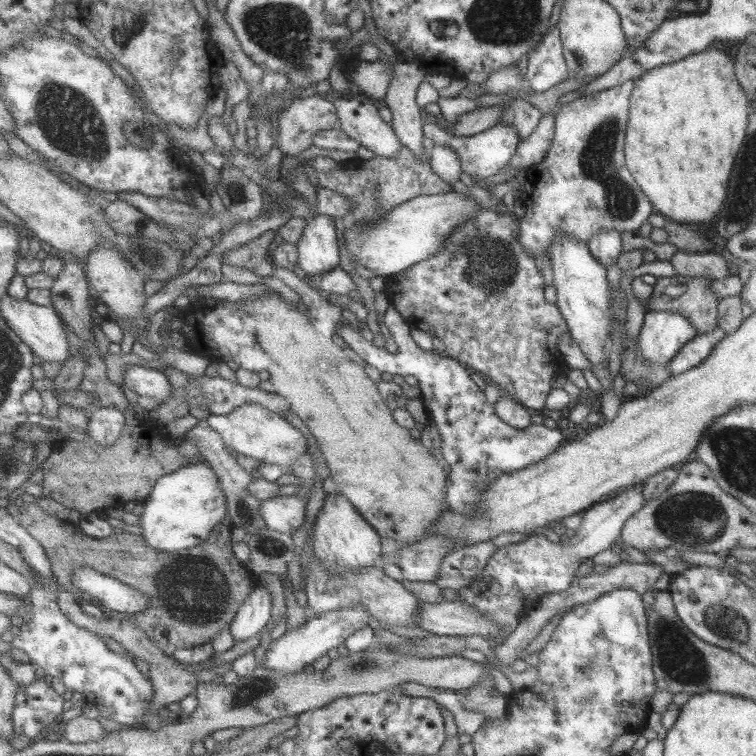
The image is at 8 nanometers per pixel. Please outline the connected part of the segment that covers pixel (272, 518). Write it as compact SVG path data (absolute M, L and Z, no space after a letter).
M297 494L274 496L262 501L262 511L269 528L293 534L307 520L307 501Z

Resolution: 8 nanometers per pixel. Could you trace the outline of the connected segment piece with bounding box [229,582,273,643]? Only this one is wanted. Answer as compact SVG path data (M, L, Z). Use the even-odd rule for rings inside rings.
M259 582L250 594L237 617L230 625L230 633L236 643L261 635L273 616L273 600L269 589Z

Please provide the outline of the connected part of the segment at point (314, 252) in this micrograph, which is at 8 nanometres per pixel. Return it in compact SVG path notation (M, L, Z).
M317 215L309 220L299 241L298 264L309 275L323 275L339 267L339 240L335 220Z

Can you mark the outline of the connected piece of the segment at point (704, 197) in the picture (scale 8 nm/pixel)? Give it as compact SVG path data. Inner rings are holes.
M708 49L697 54L692 54L677 60L669 62L665 65L655 66L655 68L646 70L640 77L636 79L636 85L631 91L629 97L628 122L625 130L624 142L624 164L627 171L635 180L639 191L645 194L645 197L651 203L653 211L661 214L667 220L675 222L684 222L685 224L705 224L705 222L713 222L716 214L719 213L723 200L725 200L725 192L727 192L727 182L729 182L729 172L735 160L735 154L739 150L739 146L743 143L748 124L748 114L751 111L751 104L746 96L742 93L741 86L735 80L733 63L729 56L718 49Z

